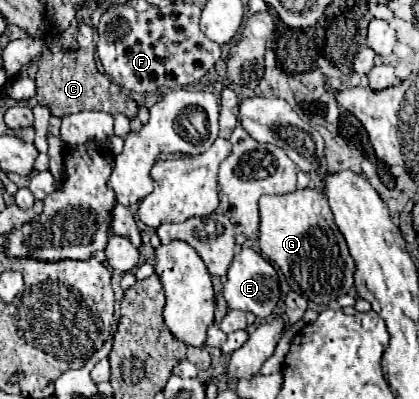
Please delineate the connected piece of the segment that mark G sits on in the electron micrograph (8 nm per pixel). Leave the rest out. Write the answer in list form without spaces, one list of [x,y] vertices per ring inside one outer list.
[[[296,189],[286,195],[262,195],[260,197],[260,235],[262,253],[280,267],[292,291],[316,305],[330,305],[338,295],[344,295],[354,285],[354,259],[348,253],[346,241],[334,225],[328,197],[316,189]]]

